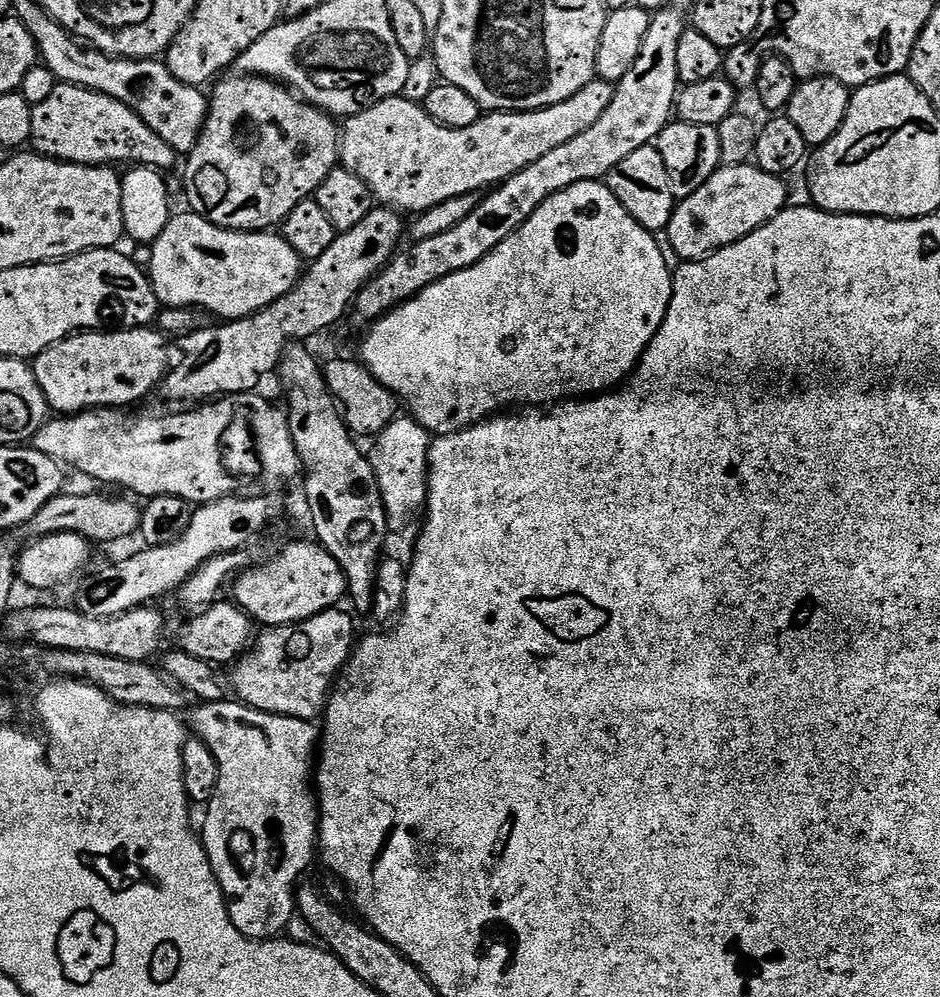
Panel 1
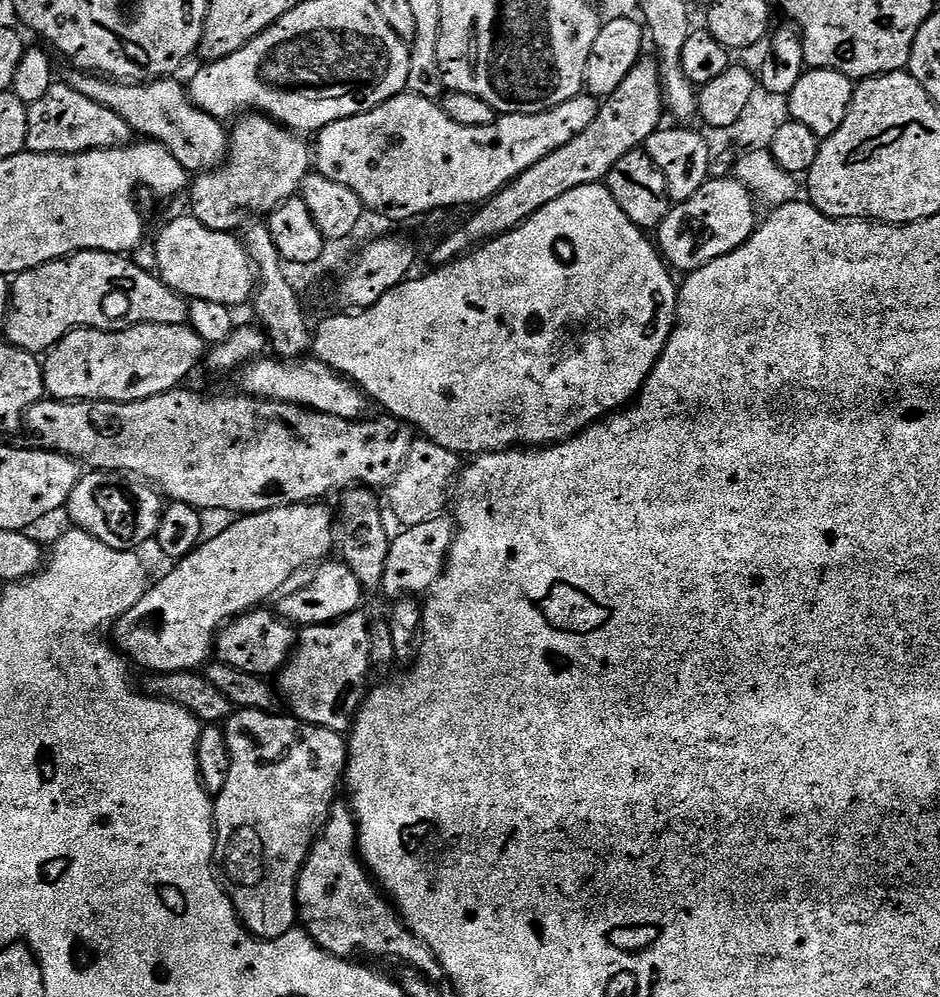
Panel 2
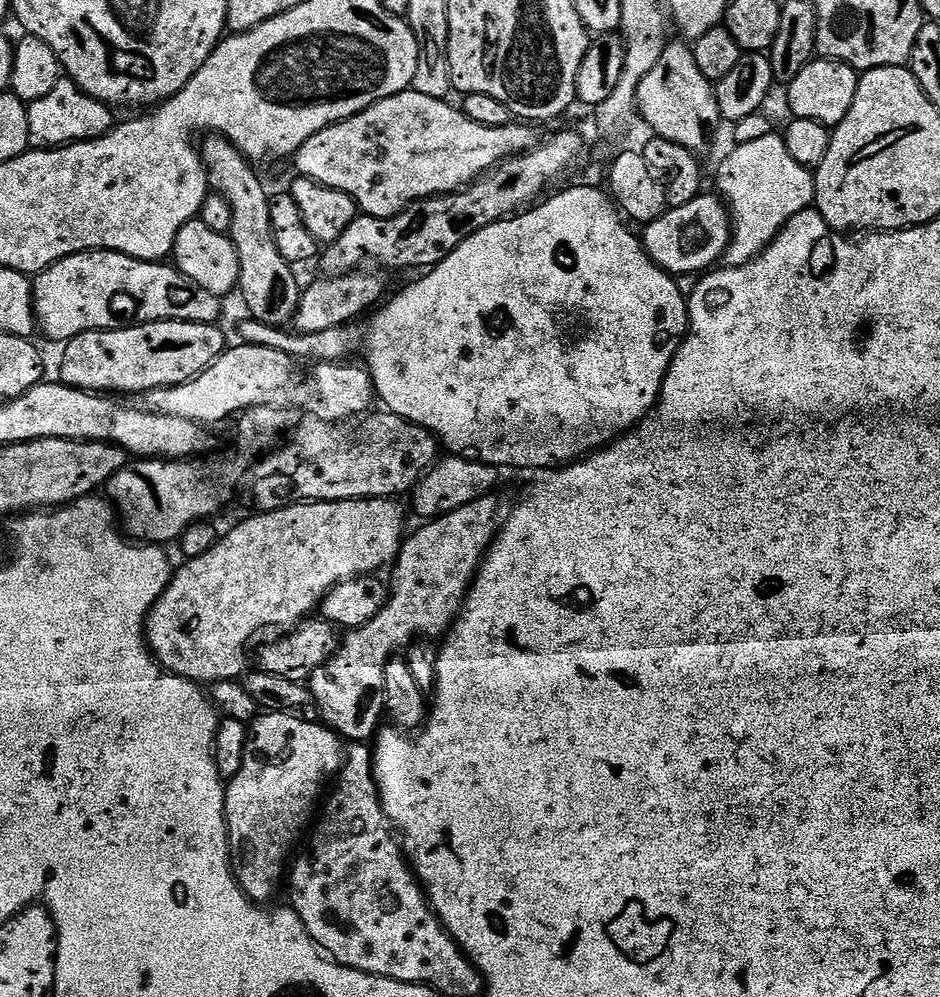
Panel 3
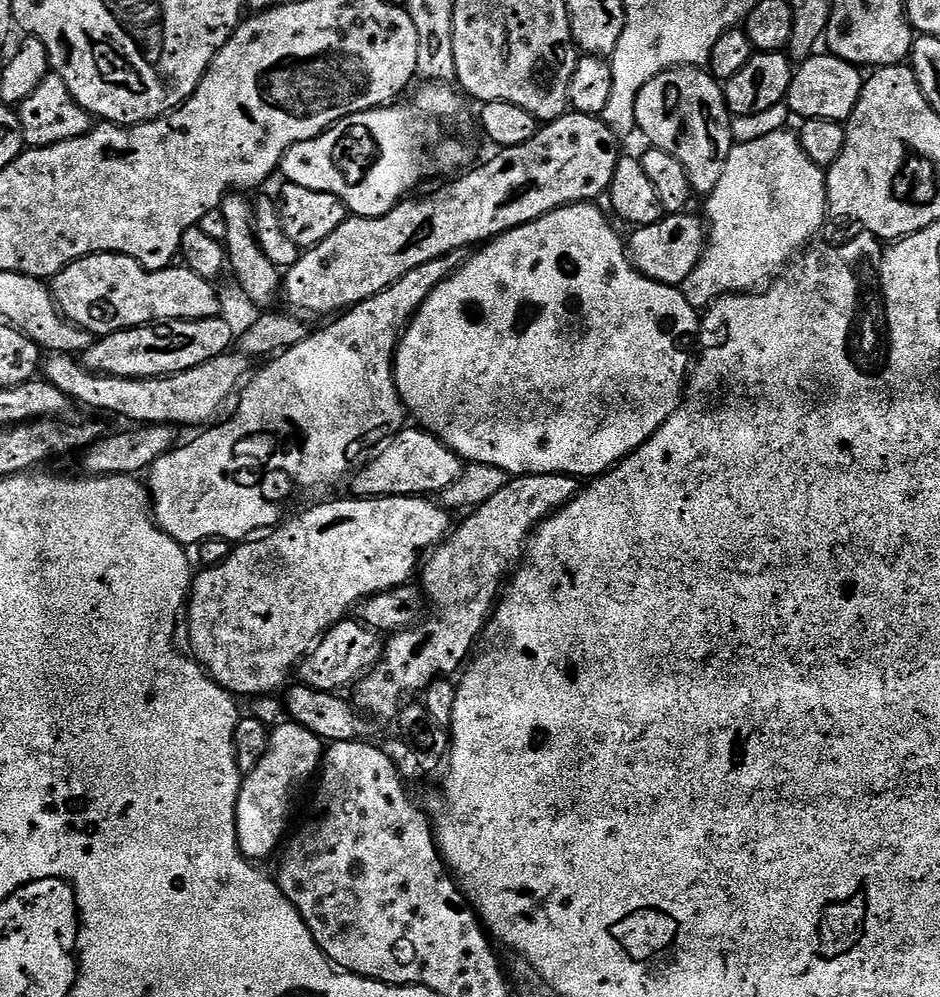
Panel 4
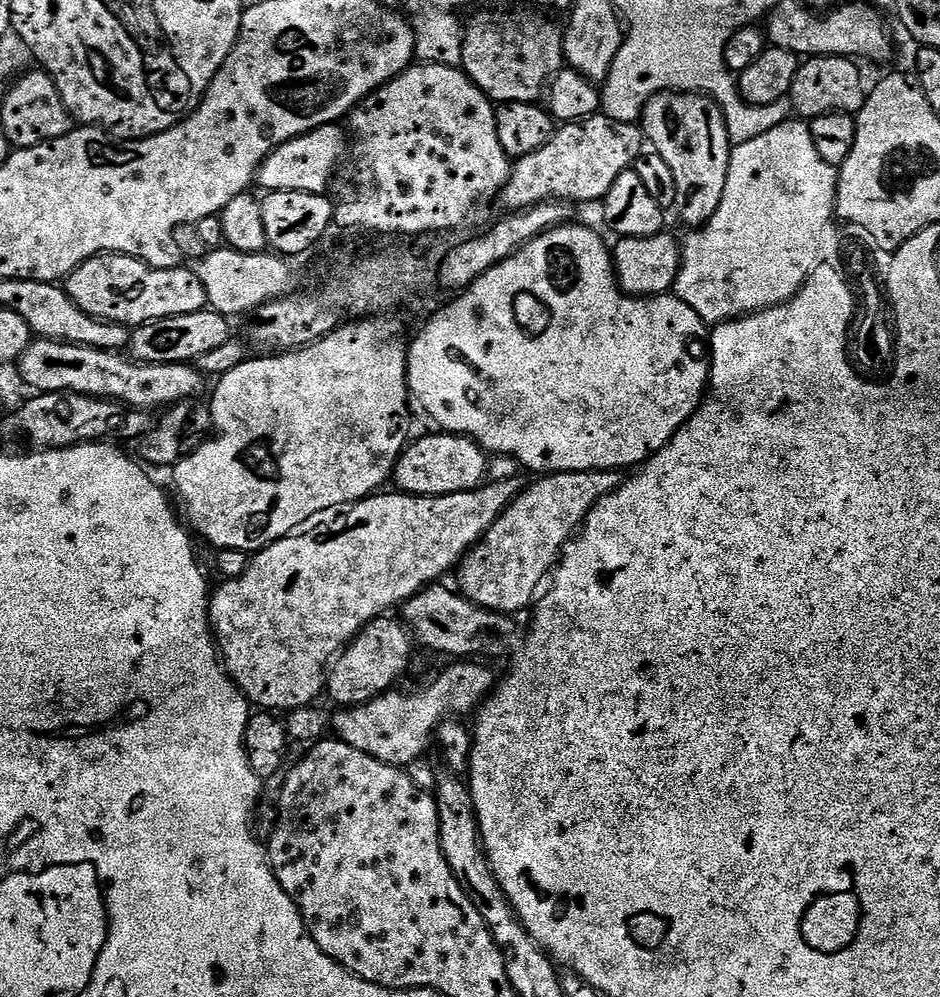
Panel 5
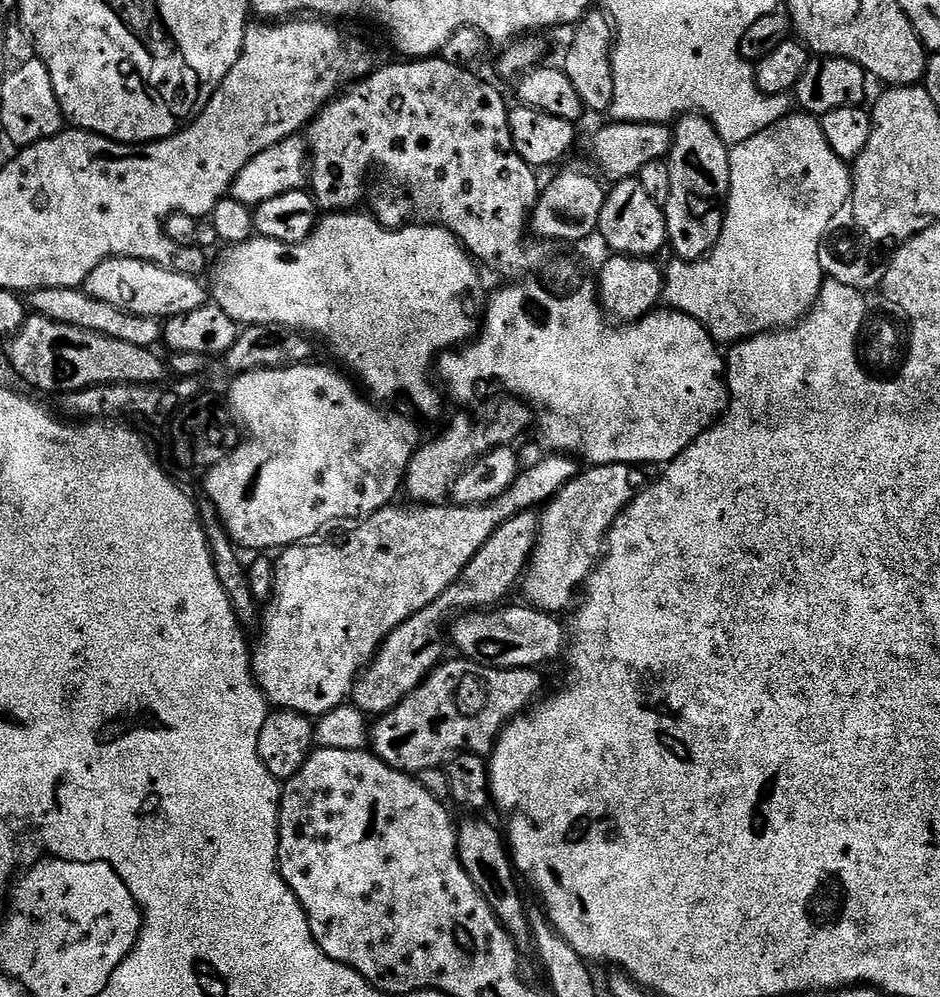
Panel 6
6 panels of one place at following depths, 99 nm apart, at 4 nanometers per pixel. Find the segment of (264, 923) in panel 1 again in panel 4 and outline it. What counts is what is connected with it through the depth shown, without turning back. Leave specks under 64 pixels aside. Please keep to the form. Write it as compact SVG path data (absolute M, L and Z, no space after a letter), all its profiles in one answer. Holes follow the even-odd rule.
M285 722L269 731L268 745L258 766L241 779L236 803L238 846L247 860L264 862L260 860L266 859L276 847L281 847L288 819L292 816L292 791L303 780L311 781L317 775L321 759L321 740L301 724Z

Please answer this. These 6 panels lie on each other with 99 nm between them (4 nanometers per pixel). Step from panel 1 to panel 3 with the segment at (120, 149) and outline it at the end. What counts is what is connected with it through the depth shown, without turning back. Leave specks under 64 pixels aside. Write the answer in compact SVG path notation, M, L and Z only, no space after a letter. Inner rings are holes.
M61 78L48 97L28 104L30 118L30 145L36 150L51 150L81 140L96 140L114 127L113 109L77 88L73 80Z

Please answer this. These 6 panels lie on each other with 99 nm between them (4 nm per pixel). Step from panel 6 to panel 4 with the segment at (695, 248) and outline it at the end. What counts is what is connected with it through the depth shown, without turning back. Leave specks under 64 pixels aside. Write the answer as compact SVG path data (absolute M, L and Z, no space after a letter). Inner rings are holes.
M700 66L671 68L646 82L636 99L636 128L648 139L647 143L658 150L666 150L666 154L674 154L678 162L682 162L682 170L686 170L686 178L690 180L693 193L707 194L718 186L718 178L722 178L722 170L726 170L726 158L734 147L732 139L732 121L734 117L726 106L724 89L721 81L711 71Z

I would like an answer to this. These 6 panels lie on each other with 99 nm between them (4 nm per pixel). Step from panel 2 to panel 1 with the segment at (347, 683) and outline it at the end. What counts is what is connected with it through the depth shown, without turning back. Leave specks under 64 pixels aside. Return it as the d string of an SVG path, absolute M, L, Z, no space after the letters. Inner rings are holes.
M339 607L329 608L321 616L297 624L272 626L264 630L261 636L259 633L252 647L234 665L236 673L230 676L231 691L250 708L309 722L315 721L327 709L333 687L352 656L353 647L358 640L351 618L340 611Z

